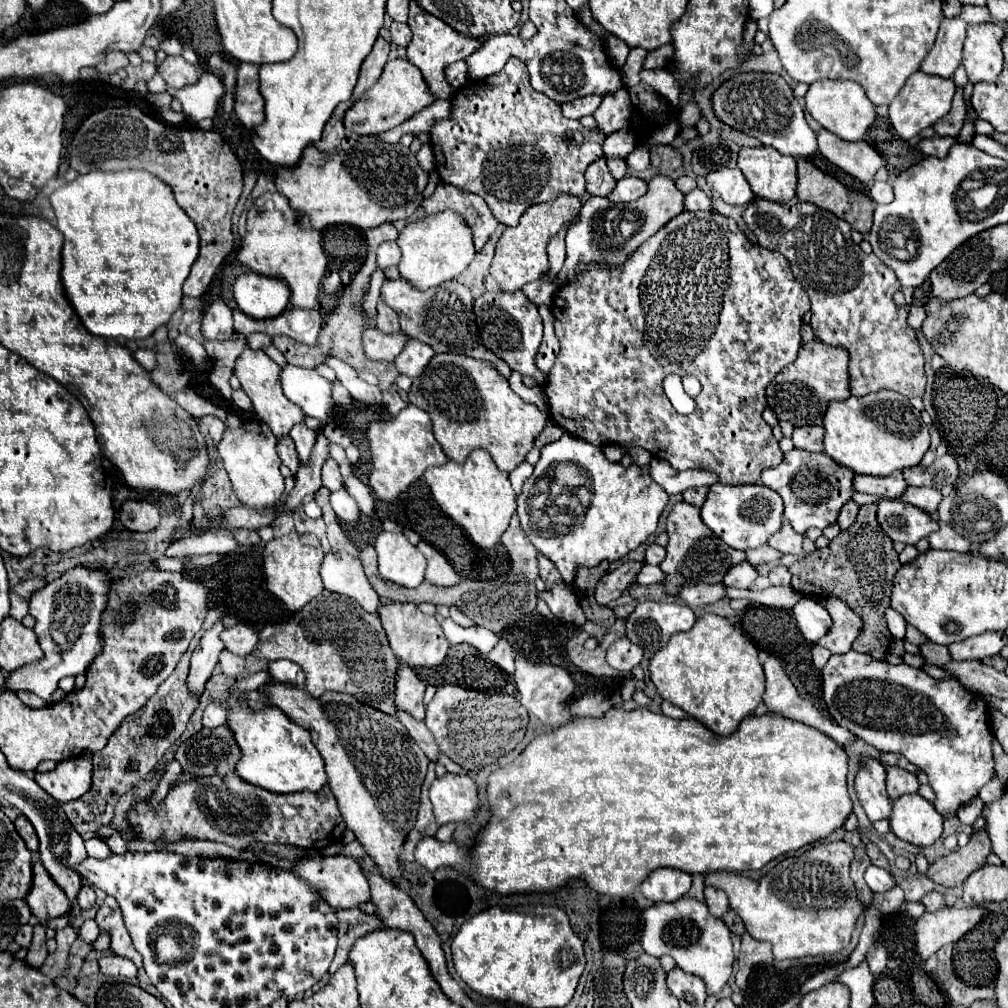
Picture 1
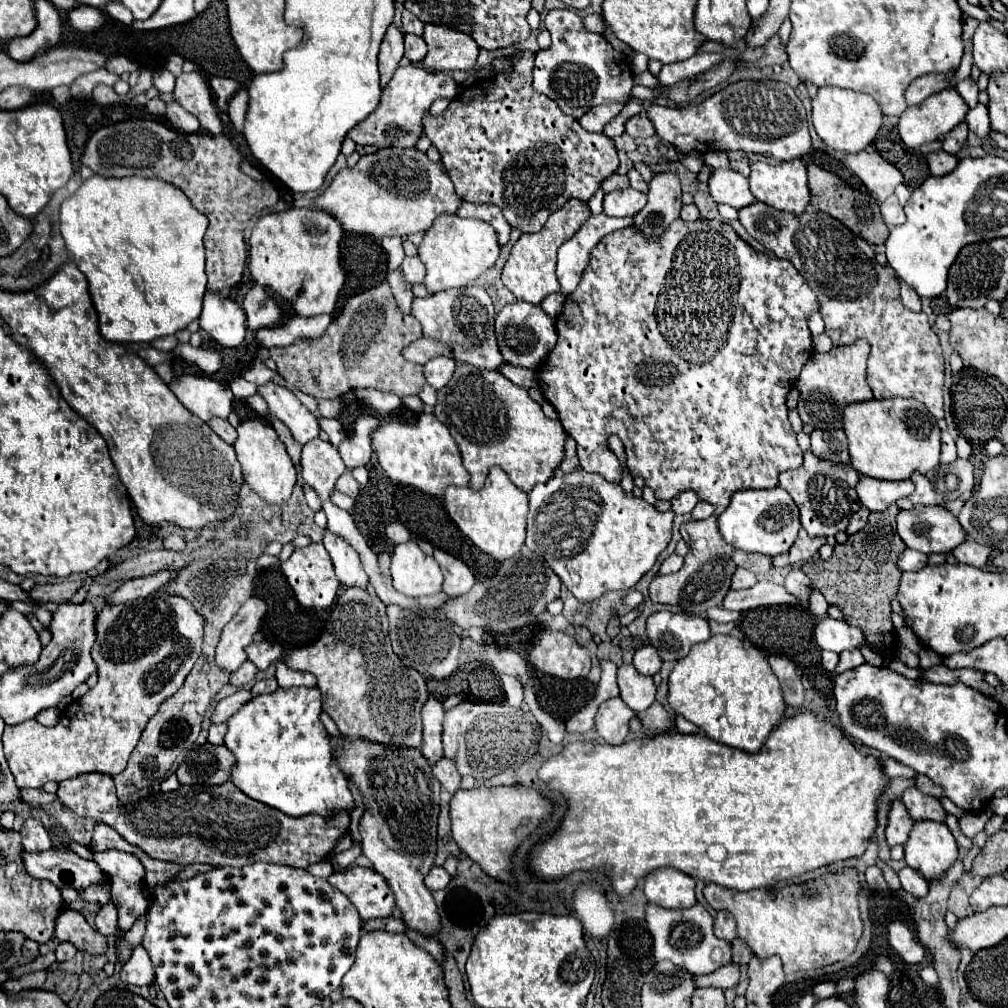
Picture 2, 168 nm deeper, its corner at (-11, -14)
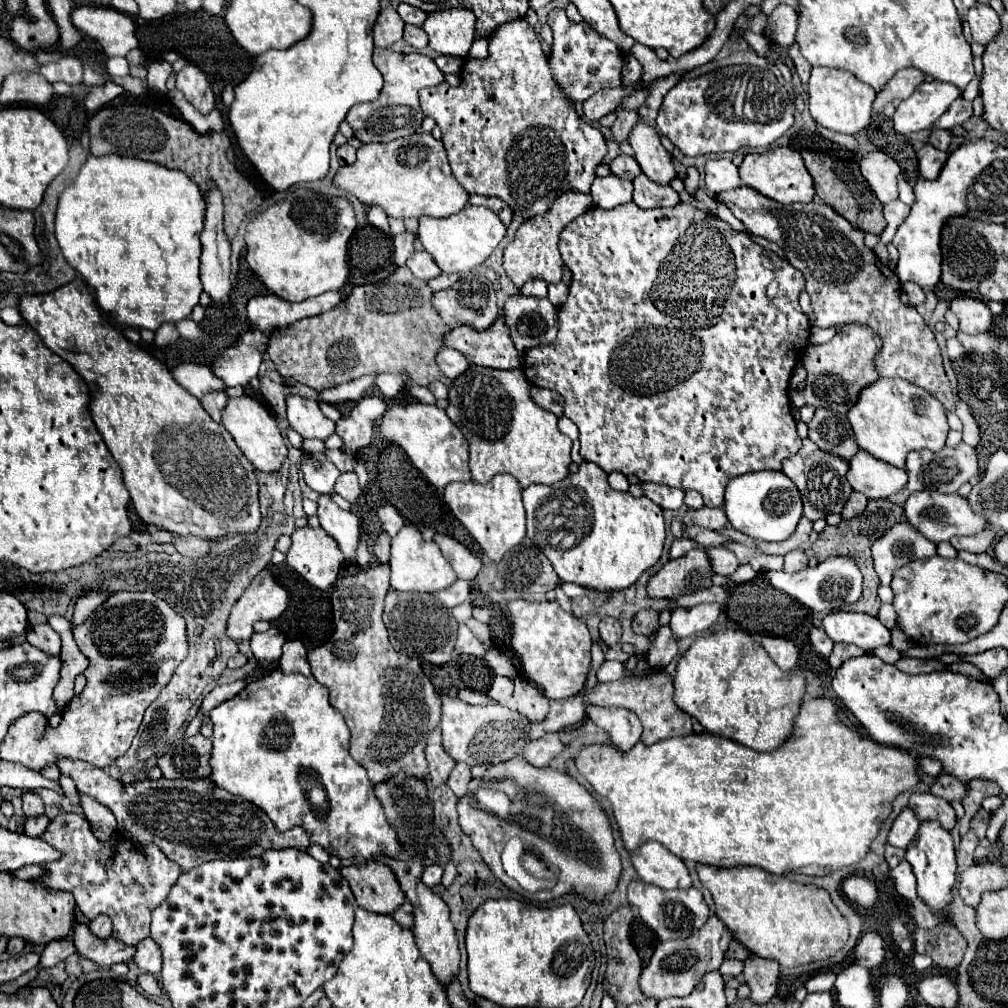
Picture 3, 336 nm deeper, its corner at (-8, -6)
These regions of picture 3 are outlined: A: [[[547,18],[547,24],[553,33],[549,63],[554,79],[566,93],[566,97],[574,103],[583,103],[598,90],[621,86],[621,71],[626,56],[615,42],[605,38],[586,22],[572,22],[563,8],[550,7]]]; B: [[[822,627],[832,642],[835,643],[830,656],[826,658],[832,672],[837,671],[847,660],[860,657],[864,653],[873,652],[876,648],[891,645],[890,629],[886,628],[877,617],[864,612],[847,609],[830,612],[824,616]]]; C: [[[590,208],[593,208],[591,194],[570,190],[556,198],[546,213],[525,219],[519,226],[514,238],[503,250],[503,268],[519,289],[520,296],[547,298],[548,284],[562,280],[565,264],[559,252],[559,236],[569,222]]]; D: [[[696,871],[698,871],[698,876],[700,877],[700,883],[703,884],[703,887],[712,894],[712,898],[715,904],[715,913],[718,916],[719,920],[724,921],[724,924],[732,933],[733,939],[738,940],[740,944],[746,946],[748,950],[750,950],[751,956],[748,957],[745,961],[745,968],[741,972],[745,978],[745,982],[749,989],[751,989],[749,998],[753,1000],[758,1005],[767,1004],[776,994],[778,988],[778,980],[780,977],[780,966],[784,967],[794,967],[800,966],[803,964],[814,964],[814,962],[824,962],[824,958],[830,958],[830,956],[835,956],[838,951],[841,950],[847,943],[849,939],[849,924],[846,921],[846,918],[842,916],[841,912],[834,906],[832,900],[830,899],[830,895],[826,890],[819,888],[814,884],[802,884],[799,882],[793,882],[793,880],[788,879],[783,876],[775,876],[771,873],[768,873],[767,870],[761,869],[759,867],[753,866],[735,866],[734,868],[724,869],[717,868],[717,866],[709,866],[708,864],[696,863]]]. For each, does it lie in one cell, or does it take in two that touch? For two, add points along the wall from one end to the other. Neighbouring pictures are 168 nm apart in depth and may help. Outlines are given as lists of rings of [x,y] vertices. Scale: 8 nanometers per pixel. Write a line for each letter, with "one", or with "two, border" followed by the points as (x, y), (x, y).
A: one
B: two, border (835, 643), (852, 643), (864, 652)
C: two, border (548, 283), (538, 278), (531, 278), (519, 289)
D: two, border (751, 955), (773, 959), (779, 966)

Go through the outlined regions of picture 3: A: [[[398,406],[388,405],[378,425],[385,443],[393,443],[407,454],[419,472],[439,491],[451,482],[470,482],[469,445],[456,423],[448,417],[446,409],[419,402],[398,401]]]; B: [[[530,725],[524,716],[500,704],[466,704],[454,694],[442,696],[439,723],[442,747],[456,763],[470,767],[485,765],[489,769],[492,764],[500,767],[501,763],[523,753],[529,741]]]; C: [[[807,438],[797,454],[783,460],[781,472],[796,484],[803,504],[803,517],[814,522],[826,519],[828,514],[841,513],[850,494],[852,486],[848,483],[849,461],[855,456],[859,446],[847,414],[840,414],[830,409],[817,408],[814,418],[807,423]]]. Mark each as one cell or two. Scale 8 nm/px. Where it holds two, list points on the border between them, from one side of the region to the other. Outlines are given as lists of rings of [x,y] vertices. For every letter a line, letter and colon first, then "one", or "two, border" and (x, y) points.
A: one
B: one
C: two, border (807, 438), (811, 439), (825, 451), (839, 455), (848, 461)

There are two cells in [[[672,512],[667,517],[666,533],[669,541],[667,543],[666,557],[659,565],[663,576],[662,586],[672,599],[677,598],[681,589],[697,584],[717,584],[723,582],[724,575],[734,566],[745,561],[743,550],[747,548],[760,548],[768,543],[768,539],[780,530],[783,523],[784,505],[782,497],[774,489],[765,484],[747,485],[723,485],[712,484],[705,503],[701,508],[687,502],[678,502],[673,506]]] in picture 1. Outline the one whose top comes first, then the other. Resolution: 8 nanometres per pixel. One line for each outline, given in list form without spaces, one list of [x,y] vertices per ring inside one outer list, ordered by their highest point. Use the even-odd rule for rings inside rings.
[[[712,484],[705,503],[700,508],[704,524],[715,536],[736,550],[760,548],[780,530],[783,523],[782,497],[765,484],[723,485]]]
[[[683,501],[673,507],[672,512],[668,514],[665,531],[669,537],[668,546],[665,548],[667,554],[659,568],[665,577],[661,583],[664,590],[672,599],[676,599],[684,587],[723,582],[724,575],[732,566],[745,561],[745,555],[742,550],[736,550],[723,543],[710,531],[702,521],[700,508]]]

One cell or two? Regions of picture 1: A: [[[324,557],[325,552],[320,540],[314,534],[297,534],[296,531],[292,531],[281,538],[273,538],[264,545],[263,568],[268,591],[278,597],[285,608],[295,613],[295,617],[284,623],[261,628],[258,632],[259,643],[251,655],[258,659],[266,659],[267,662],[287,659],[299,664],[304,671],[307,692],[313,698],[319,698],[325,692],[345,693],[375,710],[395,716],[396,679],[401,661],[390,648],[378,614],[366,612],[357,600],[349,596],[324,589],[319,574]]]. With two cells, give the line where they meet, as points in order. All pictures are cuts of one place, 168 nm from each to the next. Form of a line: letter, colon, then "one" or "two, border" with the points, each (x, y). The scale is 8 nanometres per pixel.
A: two, border (325, 589), (309, 600), (294, 612)

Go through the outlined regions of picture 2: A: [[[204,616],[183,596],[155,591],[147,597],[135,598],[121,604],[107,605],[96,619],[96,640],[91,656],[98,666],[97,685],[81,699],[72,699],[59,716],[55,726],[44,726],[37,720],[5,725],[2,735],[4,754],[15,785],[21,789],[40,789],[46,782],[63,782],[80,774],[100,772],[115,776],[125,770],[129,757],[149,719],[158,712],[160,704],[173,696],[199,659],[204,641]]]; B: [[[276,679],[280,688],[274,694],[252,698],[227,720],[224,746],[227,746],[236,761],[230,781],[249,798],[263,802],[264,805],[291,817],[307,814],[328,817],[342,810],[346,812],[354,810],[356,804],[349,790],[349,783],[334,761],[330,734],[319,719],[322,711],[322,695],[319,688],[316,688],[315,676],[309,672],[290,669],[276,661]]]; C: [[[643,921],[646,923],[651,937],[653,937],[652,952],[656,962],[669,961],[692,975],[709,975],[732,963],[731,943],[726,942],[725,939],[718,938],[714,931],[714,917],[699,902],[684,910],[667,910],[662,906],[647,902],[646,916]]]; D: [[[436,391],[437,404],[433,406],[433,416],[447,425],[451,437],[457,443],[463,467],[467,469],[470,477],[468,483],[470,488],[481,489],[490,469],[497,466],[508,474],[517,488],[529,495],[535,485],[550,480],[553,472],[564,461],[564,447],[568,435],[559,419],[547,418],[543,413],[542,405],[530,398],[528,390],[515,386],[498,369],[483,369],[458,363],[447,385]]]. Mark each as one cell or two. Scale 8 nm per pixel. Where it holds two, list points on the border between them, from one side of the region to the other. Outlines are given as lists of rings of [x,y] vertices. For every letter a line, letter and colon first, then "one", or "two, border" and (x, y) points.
A: one
B: two, border (280, 687), (298, 686), (315, 687)
C: one
D: one

